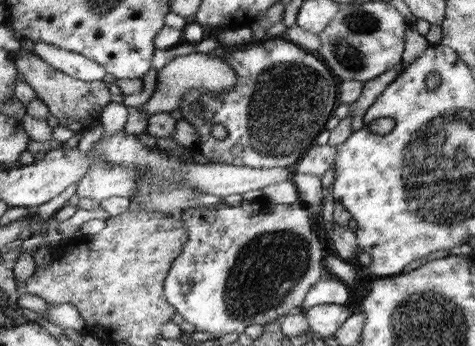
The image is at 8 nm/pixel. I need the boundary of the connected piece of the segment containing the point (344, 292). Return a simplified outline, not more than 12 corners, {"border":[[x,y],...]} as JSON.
{"border":[[340,279],[320,280],[309,291],[303,315],[319,304],[346,304],[350,288]]}

